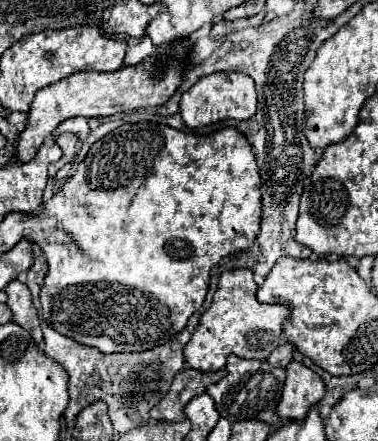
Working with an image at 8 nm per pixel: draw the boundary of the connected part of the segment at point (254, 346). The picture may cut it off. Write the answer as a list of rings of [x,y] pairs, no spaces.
[[[248,268],[230,270],[220,276],[220,284],[210,308],[200,316],[198,328],[184,346],[184,358],[194,370],[216,372],[224,368],[226,358],[232,352],[238,358],[266,360],[282,342],[282,322],[288,316],[288,308],[284,304],[260,304],[256,300],[256,290],[258,286],[254,282],[254,274]]]

